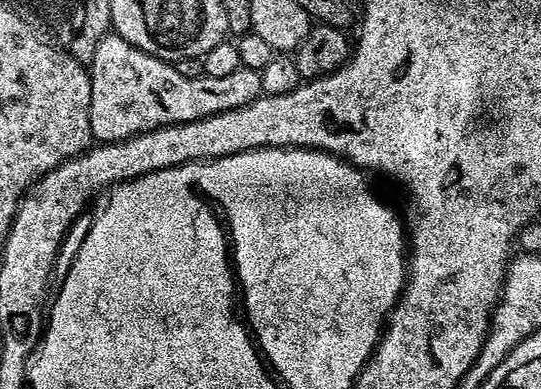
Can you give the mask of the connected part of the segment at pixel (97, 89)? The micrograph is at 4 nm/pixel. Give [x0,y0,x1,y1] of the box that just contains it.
[88,33,263,143]

